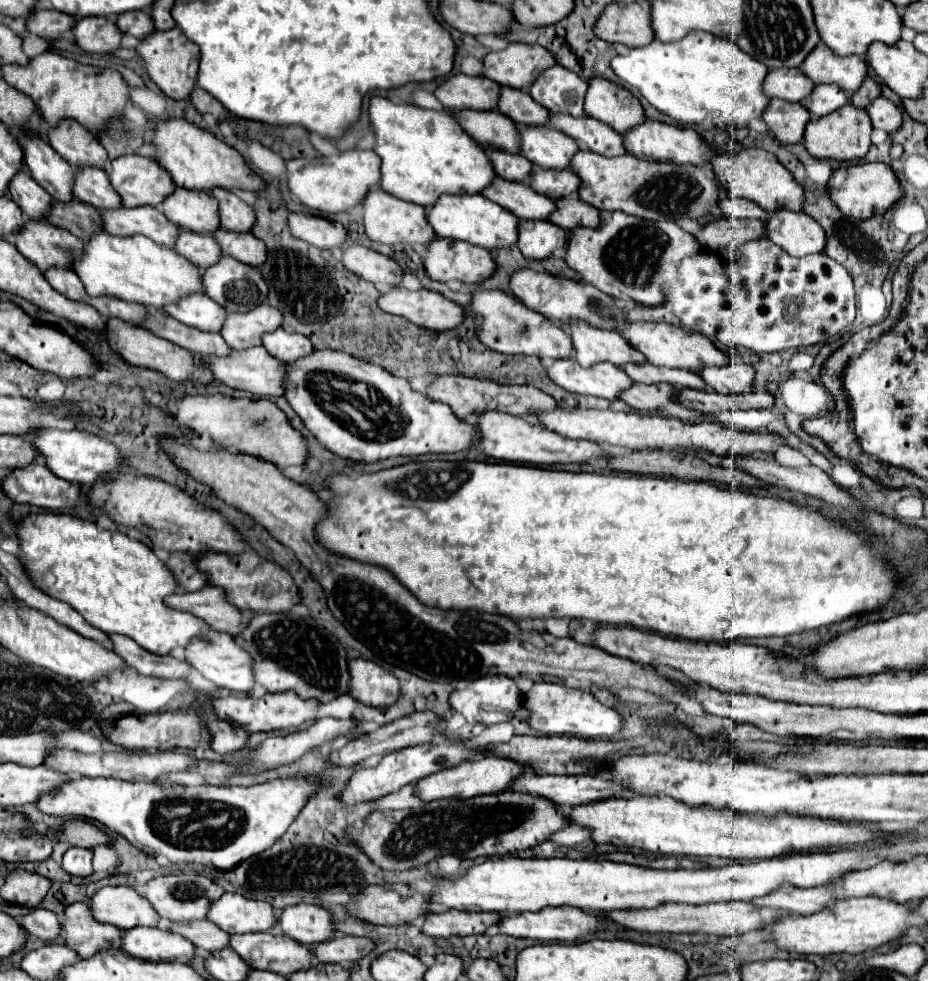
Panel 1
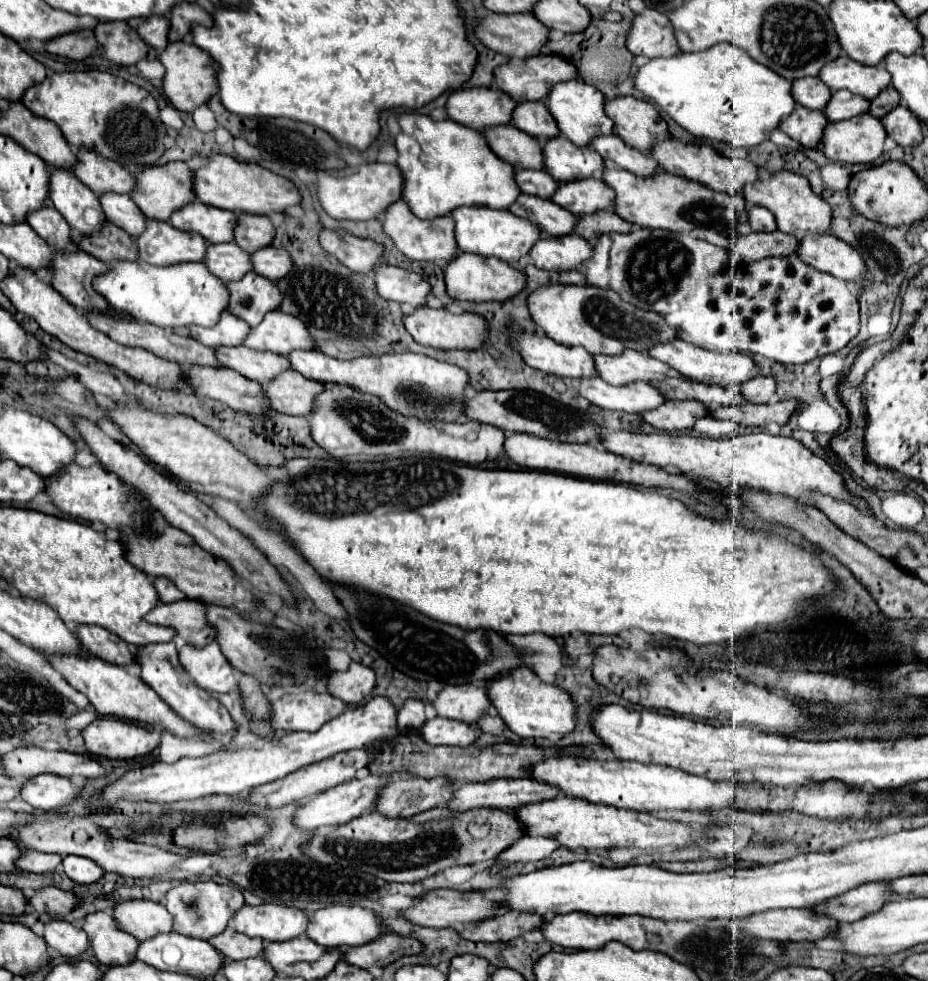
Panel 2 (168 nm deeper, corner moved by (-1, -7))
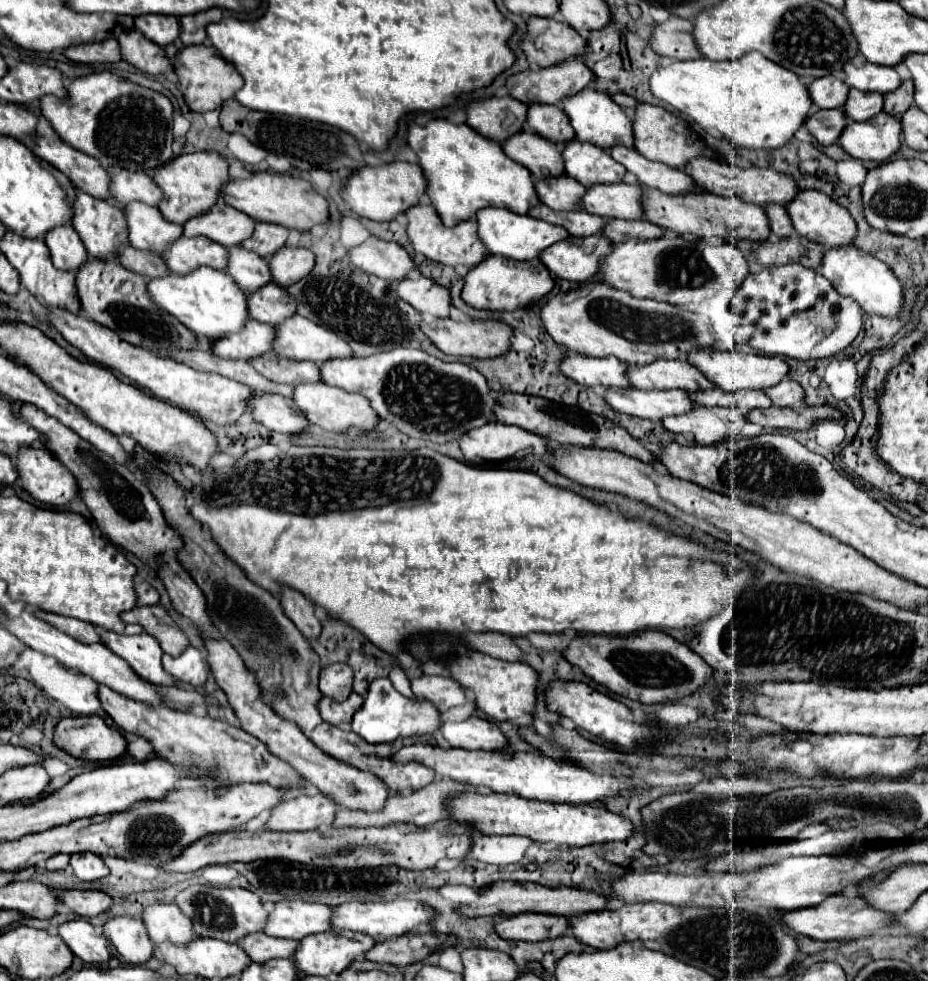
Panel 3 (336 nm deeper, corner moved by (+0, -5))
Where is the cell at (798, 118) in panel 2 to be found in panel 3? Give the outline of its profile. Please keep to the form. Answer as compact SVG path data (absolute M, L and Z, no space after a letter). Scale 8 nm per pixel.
M820 109L806 119L806 129L818 139L820 145L832 145L838 141L846 127L846 115L842 109Z

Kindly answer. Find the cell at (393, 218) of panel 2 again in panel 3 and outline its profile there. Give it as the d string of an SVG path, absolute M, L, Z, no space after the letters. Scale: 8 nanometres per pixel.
M420 203L410 207L406 211L406 217L408 217L408 237L414 245L414 249L418 253L424 253L428 259L432 259L436 263L450 265L450 267L464 265L464 267L472 269L474 265L482 263L488 257L486 247L482 245L482 241L478 241L478 223L474 219L462 221L456 227L446 227L438 219L438 213L434 213L432 205L420 205Z

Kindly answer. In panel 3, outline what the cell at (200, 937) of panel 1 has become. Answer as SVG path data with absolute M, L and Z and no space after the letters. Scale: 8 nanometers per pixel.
M252 933L240 941L240 947L256 963L264 963L264 961L276 959L276 957L290 957L290 953L294 953L294 949L298 949L298 945L300 945L300 941L276 939L266 933Z

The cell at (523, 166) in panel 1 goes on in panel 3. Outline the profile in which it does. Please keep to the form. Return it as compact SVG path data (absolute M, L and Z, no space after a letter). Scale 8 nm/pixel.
M560 175L560 177L548 177L548 179L536 179L536 191L540 195L540 201L548 205L554 211L574 211L578 209L586 187L574 181L572 177Z

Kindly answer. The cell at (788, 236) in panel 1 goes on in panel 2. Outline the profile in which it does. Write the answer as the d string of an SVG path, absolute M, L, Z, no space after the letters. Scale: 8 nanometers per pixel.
M831 233L803 237L795 255L807 265L831 273L843 281L867 285L867 273L861 255Z

